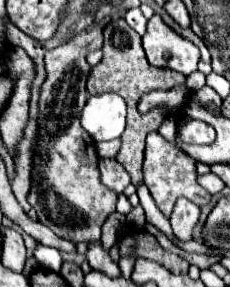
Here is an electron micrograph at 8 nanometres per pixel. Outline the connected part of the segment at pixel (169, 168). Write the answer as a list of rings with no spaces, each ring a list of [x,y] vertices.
[[[150,133],[146,137],[146,155],[144,155],[144,183],[150,189],[152,199],[156,201],[156,207],[170,217],[172,207],[176,203],[178,197],[186,197],[192,203],[204,207],[210,201],[210,193],[198,185],[196,181],[196,167],[194,167],[194,159],[182,151],[178,151],[174,145],[170,145],[160,133]]]

